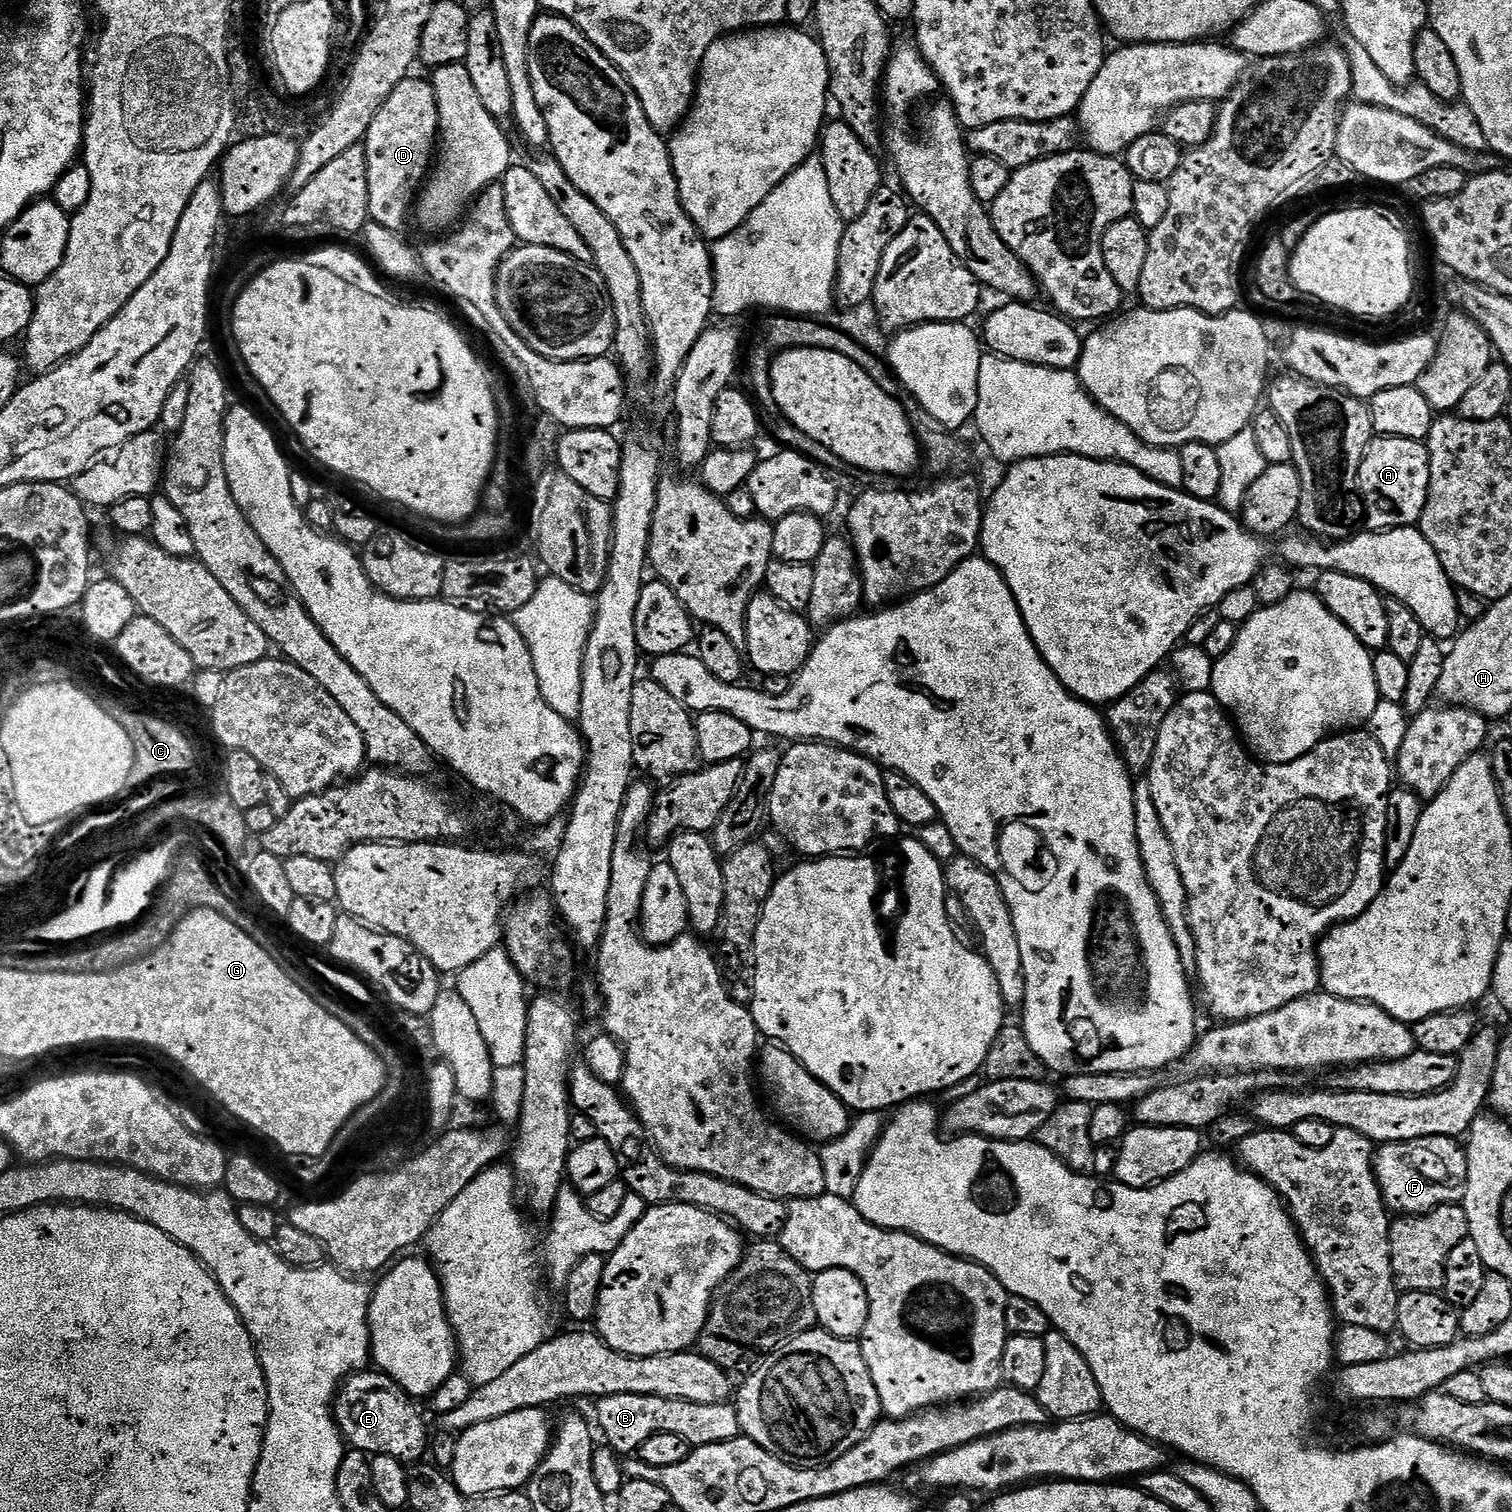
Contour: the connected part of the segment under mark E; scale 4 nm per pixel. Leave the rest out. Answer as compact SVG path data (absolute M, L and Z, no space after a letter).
M379 1370L349 1376L337 1393L334 1415L345 1443L369 1456L398 1458L406 1466L421 1463L430 1448L430 1431L413 1400L404 1389Z

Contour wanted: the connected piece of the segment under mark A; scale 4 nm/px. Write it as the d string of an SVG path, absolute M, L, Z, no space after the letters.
M1376 436L1360 467L1360 494L1366 520L1373 529L1411 528L1419 525L1430 490L1430 458L1427 443L1410 438Z

